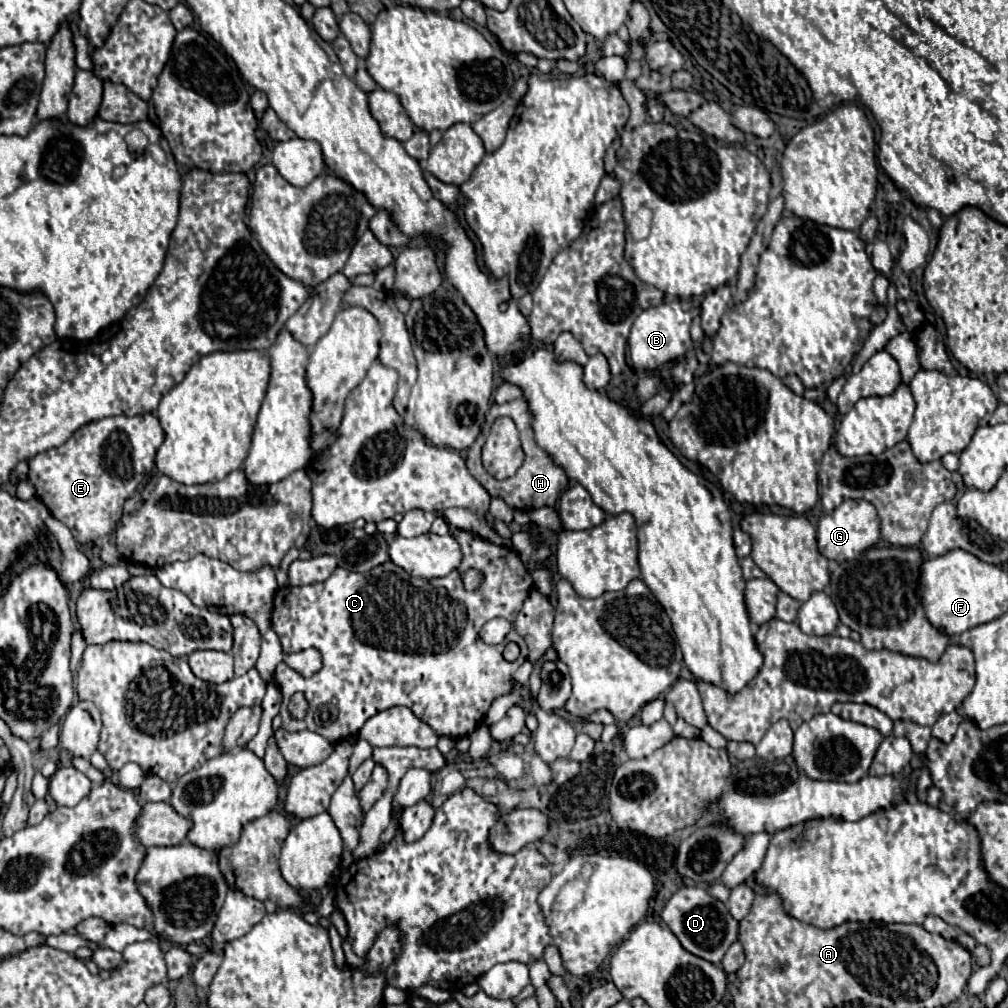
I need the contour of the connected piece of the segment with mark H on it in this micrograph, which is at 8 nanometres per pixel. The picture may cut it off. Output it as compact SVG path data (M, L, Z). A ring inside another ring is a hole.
M515 399L515 401L509 401L509 403L505 403L505 405L497 405L497 403L491 405L481 435L477 437L477 441L475 441L475 443L469 447L469 451L467 451L467 469L469 469L469 473L489 491L491 497L501 497L511 509L531 511L531 509L545 507L545 505L551 505L551 507L553 507L553 505L557 503L559 495L569 487L569 479L567 479L565 471L563 471L561 467L557 467L557 465L549 459L549 455L547 455L543 449L539 449L537 443L535 443L535 439L533 439L533 429L531 429L531 413L529 413L529 409L527 409L525 399ZM503 415L511 417L511 419L515 421L517 429L519 429L521 445L523 445L523 451L525 451L525 461L523 461L521 469L519 469L513 477L509 477L509 479L505 479L505 481L499 483L497 479L493 479L493 477L483 469L483 465L479 465L479 457L481 457L481 447L483 447L483 443L485 443L485 439L487 439L491 421L495 421L497 417L503 417Z

